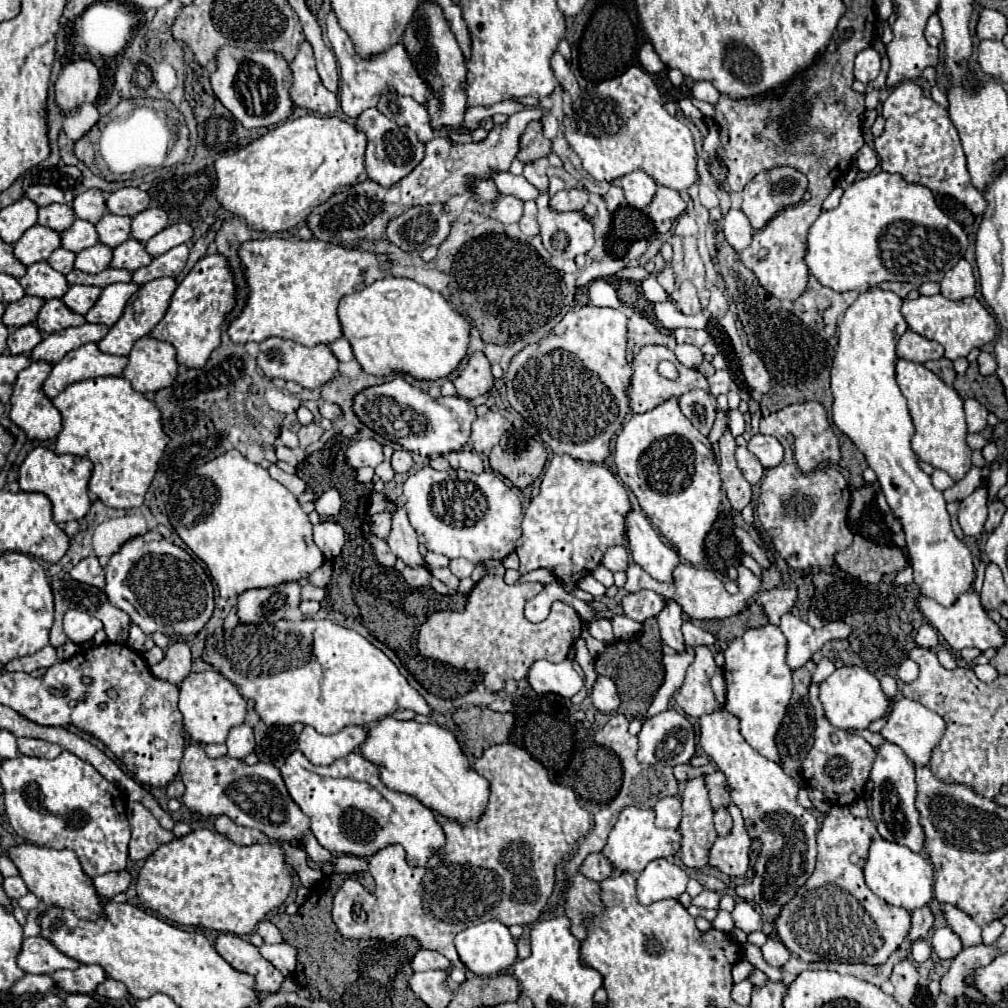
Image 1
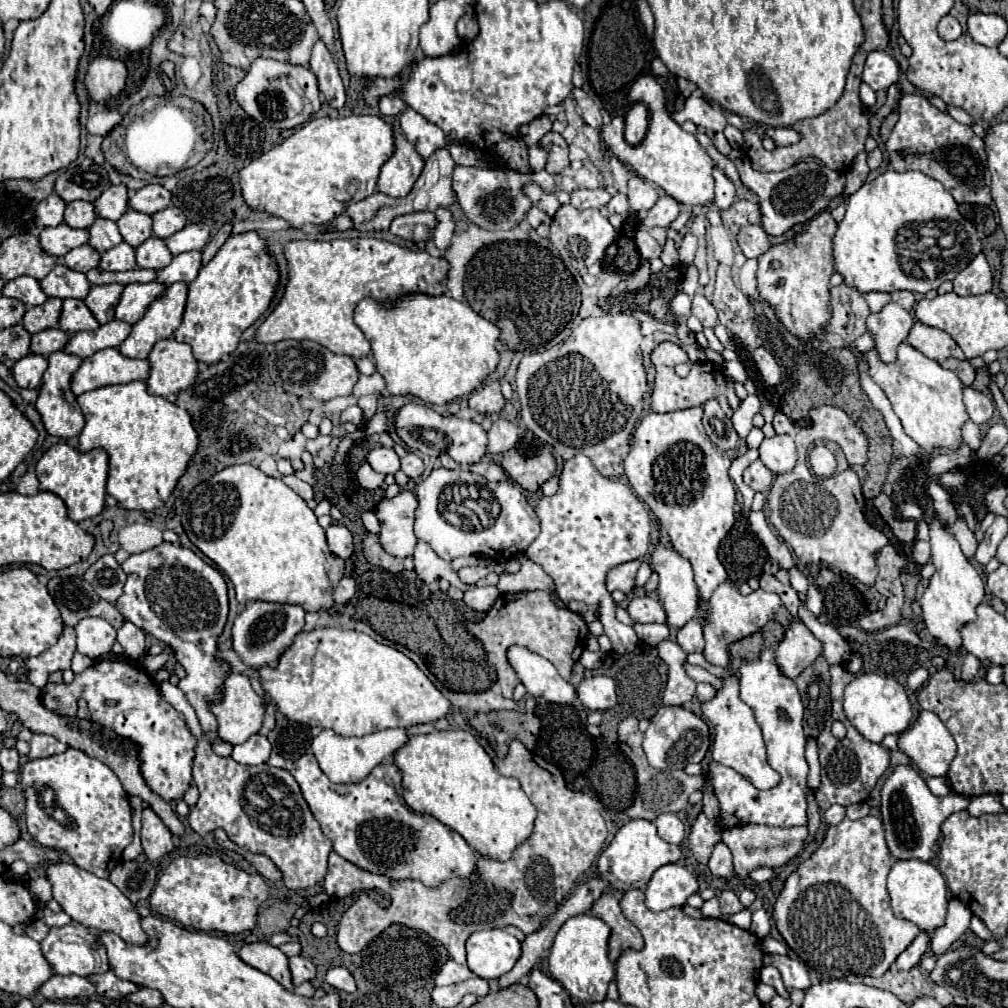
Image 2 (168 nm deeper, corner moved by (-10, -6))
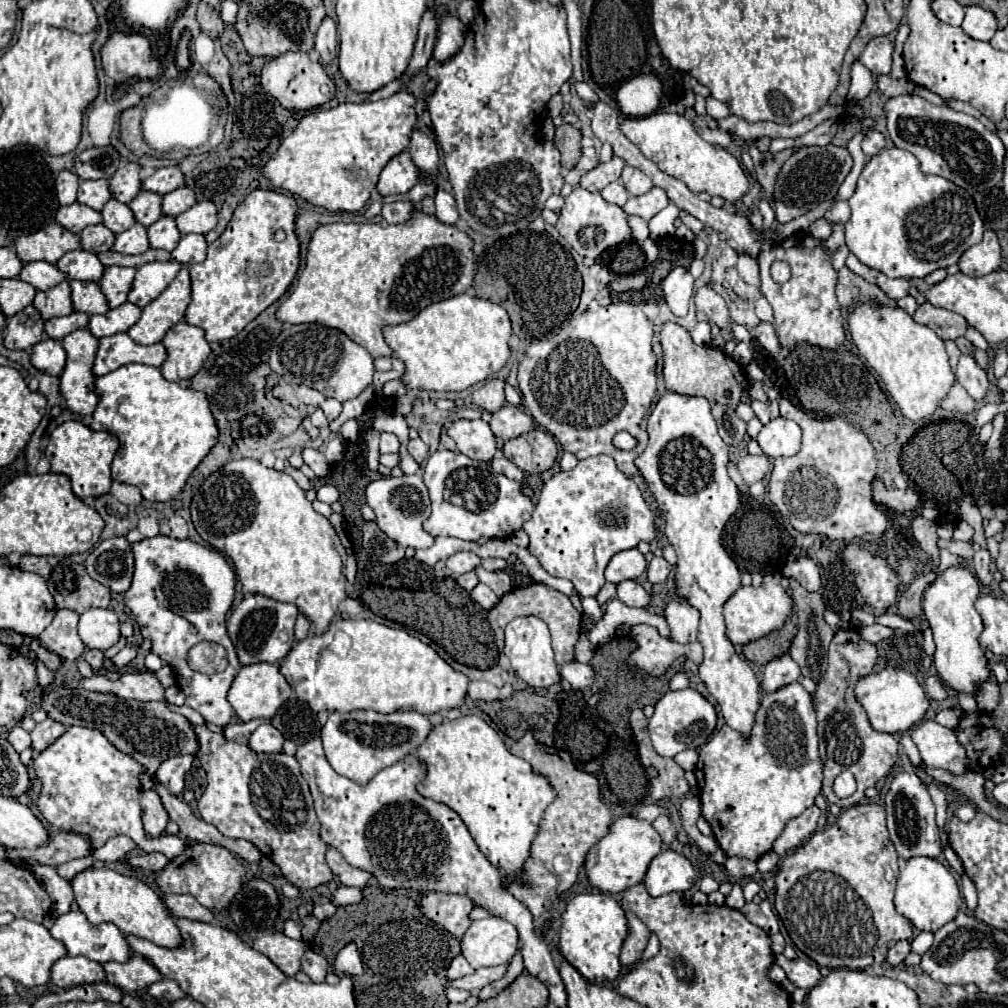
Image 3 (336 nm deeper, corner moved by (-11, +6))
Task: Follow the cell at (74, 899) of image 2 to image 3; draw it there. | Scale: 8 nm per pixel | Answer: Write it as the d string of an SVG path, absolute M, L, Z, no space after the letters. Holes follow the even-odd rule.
M89 868L77 874L71 880L71 886L75 892L75 902L79 904L81 912L87 916L91 924L111 922L123 934L145 938L157 946L165 946L165 948L181 946L183 938L175 924L173 912L167 908L163 898L153 888L149 888L143 880L135 876L123 876L109 868Z

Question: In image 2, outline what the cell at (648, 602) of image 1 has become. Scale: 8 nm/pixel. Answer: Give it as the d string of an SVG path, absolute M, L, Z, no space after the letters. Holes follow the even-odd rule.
M636 596L628 604L628 614L634 622L666 622L666 612L654 596Z

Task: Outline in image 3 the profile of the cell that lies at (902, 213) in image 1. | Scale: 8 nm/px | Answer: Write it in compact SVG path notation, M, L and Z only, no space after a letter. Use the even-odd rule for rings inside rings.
M895 146L881 150L865 162L849 206L851 218L845 224L845 244L865 266L881 270L889 278L925 278L937 268L957 264L961 254L977 244L985 232L973 196L967 190L941 176L923 174L919 160L911 152Z

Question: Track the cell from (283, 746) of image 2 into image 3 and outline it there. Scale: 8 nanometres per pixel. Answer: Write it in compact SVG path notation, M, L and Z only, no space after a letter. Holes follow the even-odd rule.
M297 698L287 700L271 720L271 724L287 738L293 740L297 746L319 738L319 720L317 714Z

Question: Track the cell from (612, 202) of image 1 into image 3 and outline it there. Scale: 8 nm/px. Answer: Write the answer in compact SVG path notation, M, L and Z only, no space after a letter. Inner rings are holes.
M617 180L617 182L611 182L609 186L605 186L605 188L601 190L601 196L603 196L607 202L617 204L617 206L623 206L623 204L627 202L627 198L629 198L625 186L623 186L619 180Z

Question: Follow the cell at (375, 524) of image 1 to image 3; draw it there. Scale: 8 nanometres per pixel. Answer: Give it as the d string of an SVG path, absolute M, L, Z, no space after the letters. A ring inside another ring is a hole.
M419 474L401 476L401 478L379 478L367 486L367 504L375 512L377 526L397 544L411 548L429 548L433 544L433 536L423 530L423 522L431 516L431 500L427 494L427 486Z

